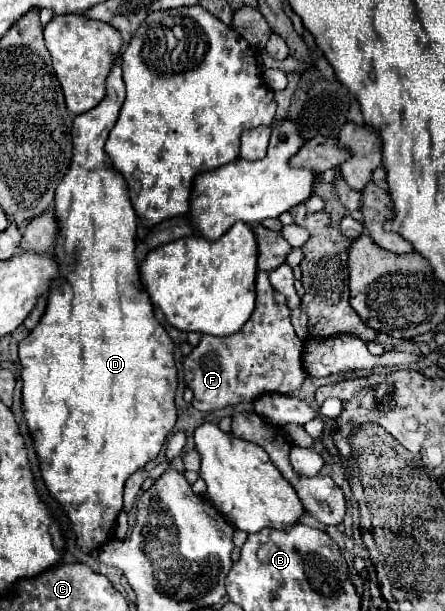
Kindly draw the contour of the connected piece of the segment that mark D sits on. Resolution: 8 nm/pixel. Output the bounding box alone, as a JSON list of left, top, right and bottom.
[19,59,177,553]

